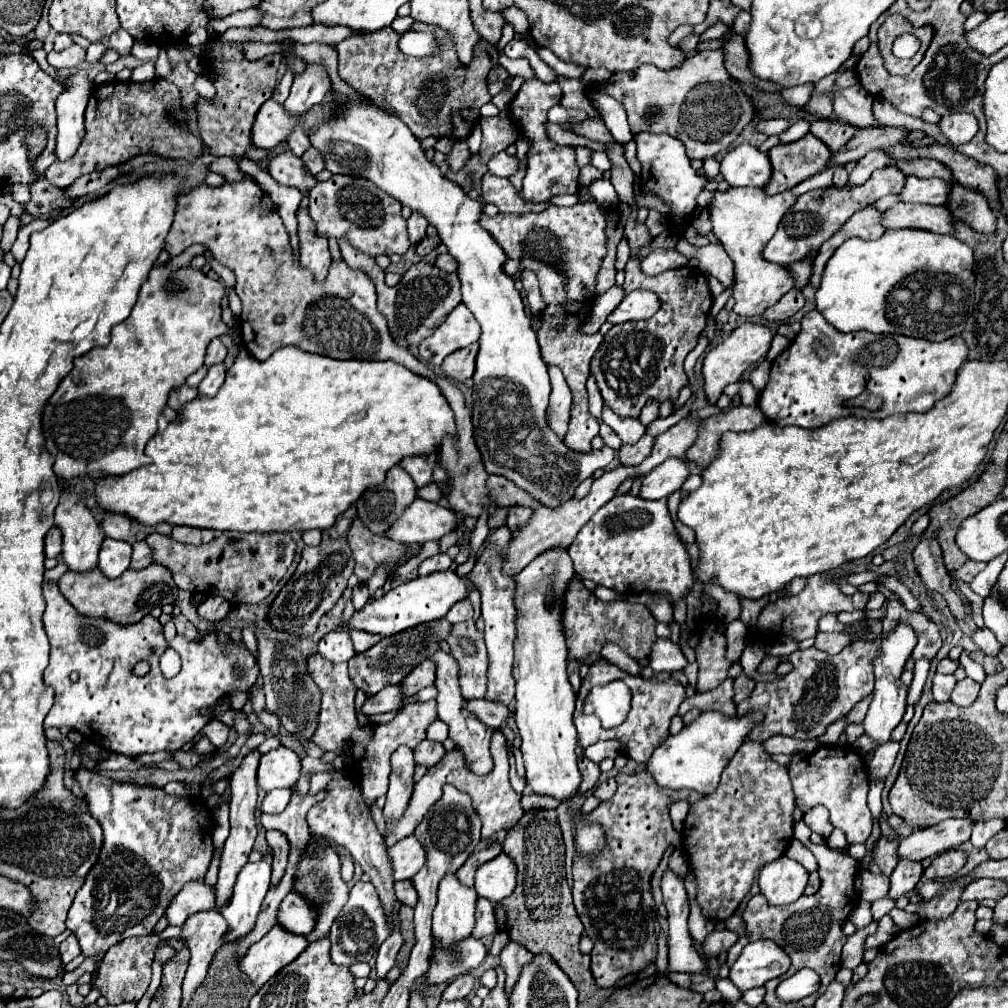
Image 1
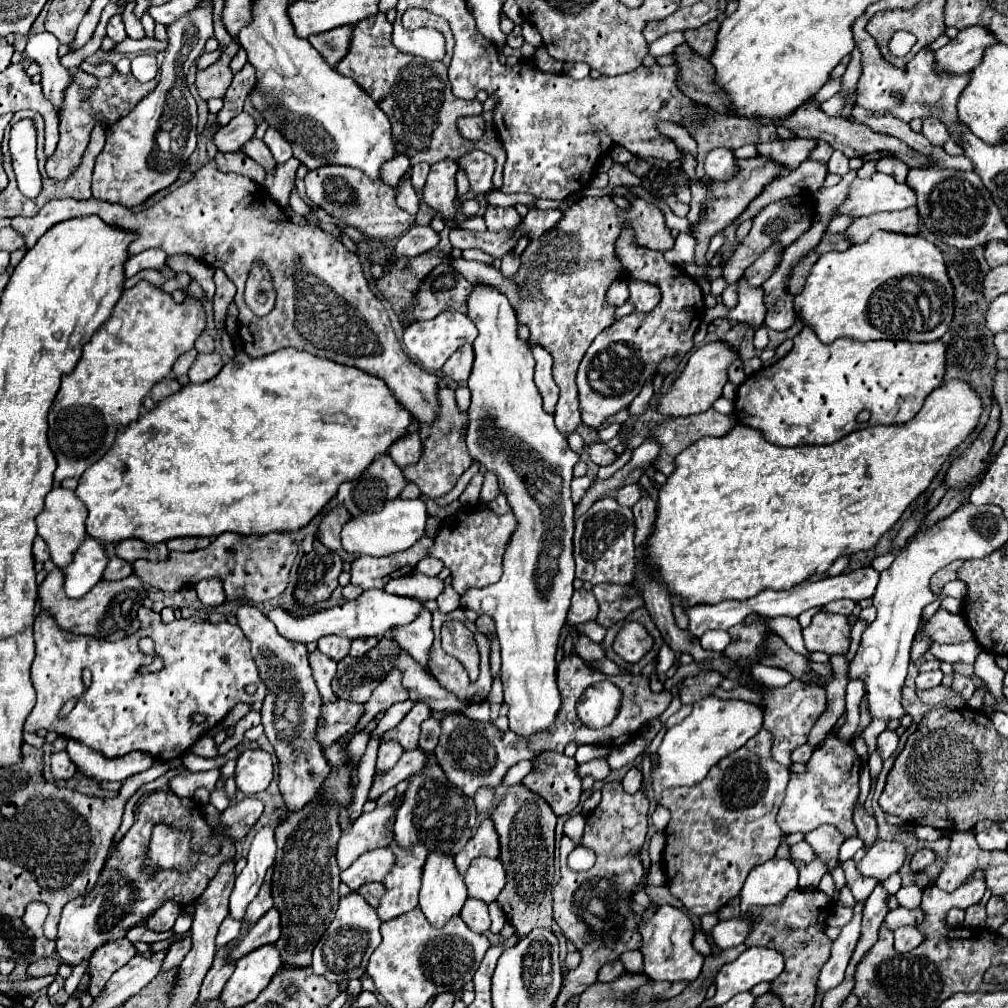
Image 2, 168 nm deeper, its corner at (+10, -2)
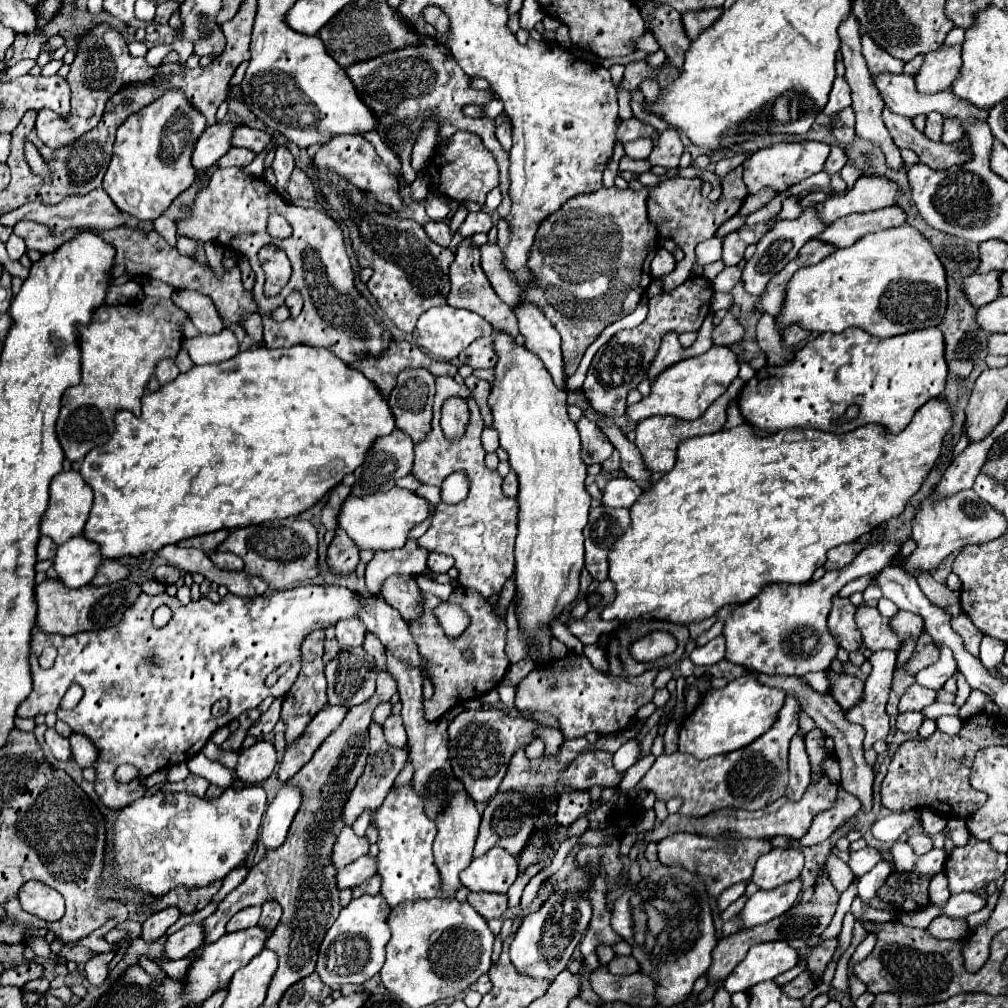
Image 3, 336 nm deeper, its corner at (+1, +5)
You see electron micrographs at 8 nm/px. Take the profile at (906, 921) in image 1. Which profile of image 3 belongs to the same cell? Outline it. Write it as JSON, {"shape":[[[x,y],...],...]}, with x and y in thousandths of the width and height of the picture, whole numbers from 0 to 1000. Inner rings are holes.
{"shape":[[[931,909],[925,913],[925,917],[921,919],[921,925],[927,931],[956,931],[960,923],[958,913],[950,913],[950,911],[940,911],[940,909]]]}

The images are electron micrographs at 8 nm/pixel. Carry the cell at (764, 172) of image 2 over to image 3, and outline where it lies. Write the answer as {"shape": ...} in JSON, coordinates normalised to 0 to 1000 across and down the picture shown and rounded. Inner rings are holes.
{"shape":[[[732,165],[728,171],[724,171],[718,177],[718,183],[716,183],[716,196],[718,198],[712,198],[712,200],[704,200],[702,196],[694,194],[694,183],[696,183],[694,177],[655,179],[649,187],[645,187],[645,194],[643,194],[643,200],[641,200],[645,222],[649,222],[653,226],[655,234],[667,234],[667,238],[679,248],[679,258],[673,260],[673,266],[655,276],[659,280],[659,290],[669,288],[671,284],[675,284],[685,274],[685,268],[687,268],[688,258],[690,258],[690,252],[688,252],[690,242],[696,240],[696,238],[706,236],[710,226],[734,208],[734,204],[736,204],[736,200],[742,192],[742,188],[736,181],[736,169],[738,167]]]}

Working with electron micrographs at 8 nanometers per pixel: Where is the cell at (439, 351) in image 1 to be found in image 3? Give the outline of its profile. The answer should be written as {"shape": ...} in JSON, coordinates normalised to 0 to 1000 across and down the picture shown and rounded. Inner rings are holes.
{"shape":[[[444,302],[440,304],[431,304],[427,308],[423,308],[415,321],[413,327],[409,329],[413,343],[437,357],[450,357],[460,345],[464,345],[472,335],[476,333],[486,333],[488,331],[488,323],[474,312],[466,310],[466,308],[456,308],[456,306],[448,306]]]}

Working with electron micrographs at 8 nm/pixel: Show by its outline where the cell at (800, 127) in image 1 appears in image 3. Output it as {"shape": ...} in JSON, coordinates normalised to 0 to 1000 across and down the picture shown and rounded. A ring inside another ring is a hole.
{"shape":[[[784,141],[784,143],[768,143],[764,147],[752,149],[736,163],[738,183],[742,187],[742,192],[752,192],[756,187],[766,187],[768,190],[782,188],[784,185],[813,171],[817,167],[821,151],[823,145],[817,141]]]}

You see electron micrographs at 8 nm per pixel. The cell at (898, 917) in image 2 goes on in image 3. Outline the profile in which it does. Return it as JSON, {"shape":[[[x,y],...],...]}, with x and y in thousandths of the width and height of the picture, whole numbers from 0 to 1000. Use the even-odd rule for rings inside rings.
{"shape":[[[954,885],[954,887],[944,887],[942,893],[938,895],[938,899],[935,901],[938,909],[942,911],[958,911],[964,905],[970,905],[978,899],[978,891],[970,889],[970,887],[962,887],[962,885]]]}

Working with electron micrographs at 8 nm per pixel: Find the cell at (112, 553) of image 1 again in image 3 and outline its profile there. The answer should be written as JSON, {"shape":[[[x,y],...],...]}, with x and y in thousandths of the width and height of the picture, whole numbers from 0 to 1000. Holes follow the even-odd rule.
{"shape":[[[75,532],[58,542],[52,556],[58,575],[62,575],[65,583],[81,583],[89,579],[99,558],[101,550],[97,546],[97,540],[83,536],[83,532]]]}

